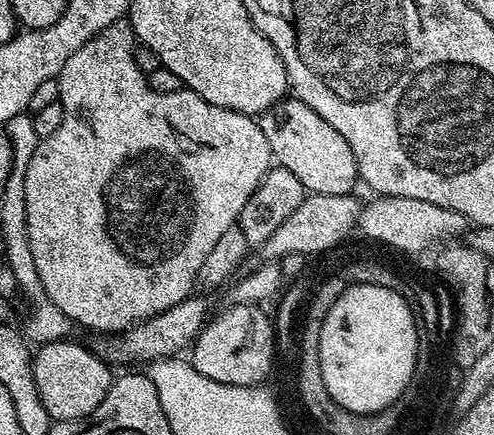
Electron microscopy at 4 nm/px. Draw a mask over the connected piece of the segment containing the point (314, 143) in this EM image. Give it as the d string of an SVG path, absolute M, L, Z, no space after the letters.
M286 96L264 110L259 121L263 136L267 136L269 151L273 153L273 162L293 173L305 191L327 196L343 196L356 191L359 175L351 147L315 108L307 108L307 104L295 96Z

